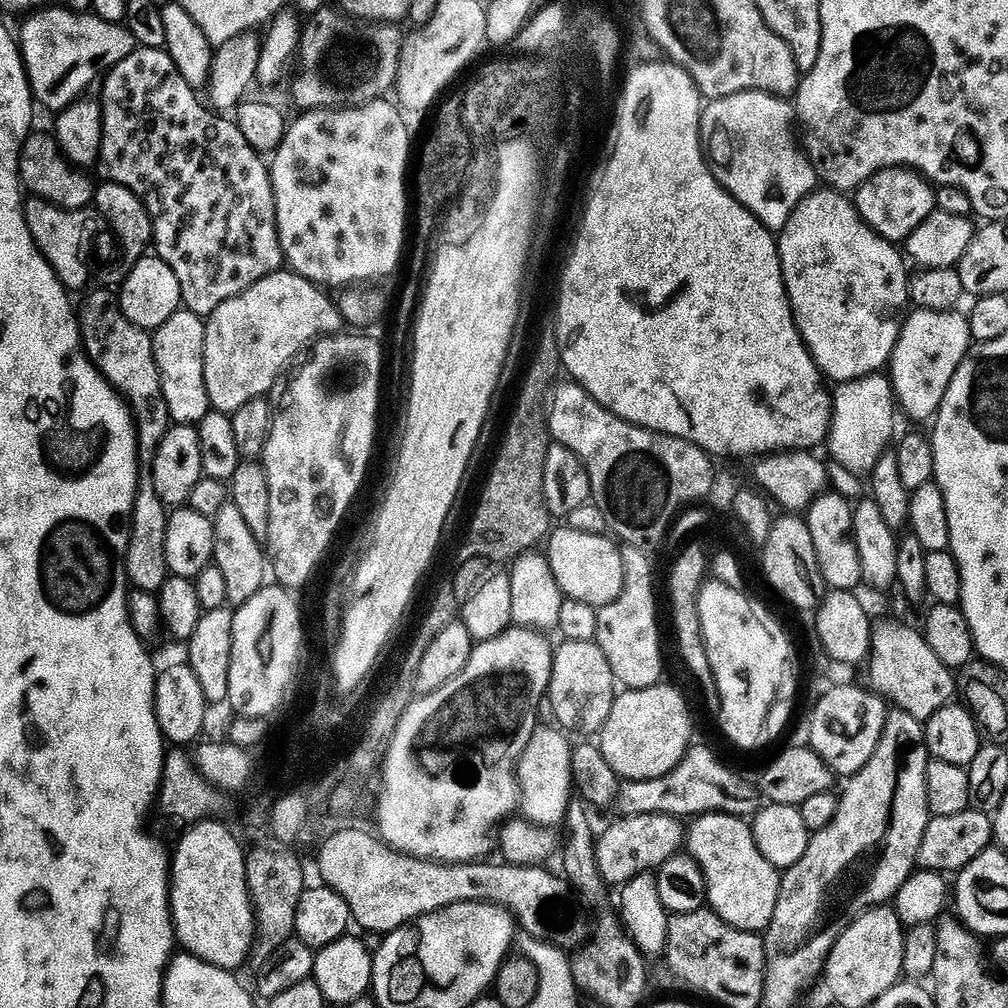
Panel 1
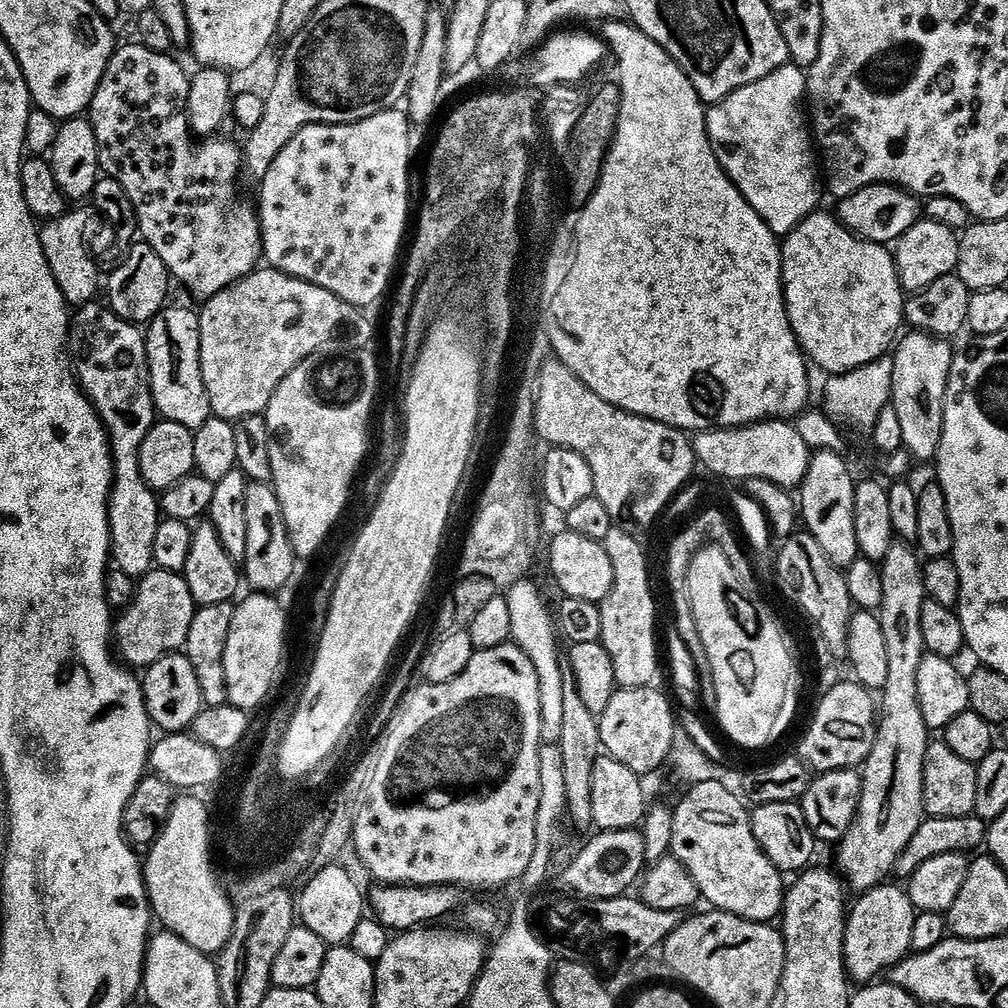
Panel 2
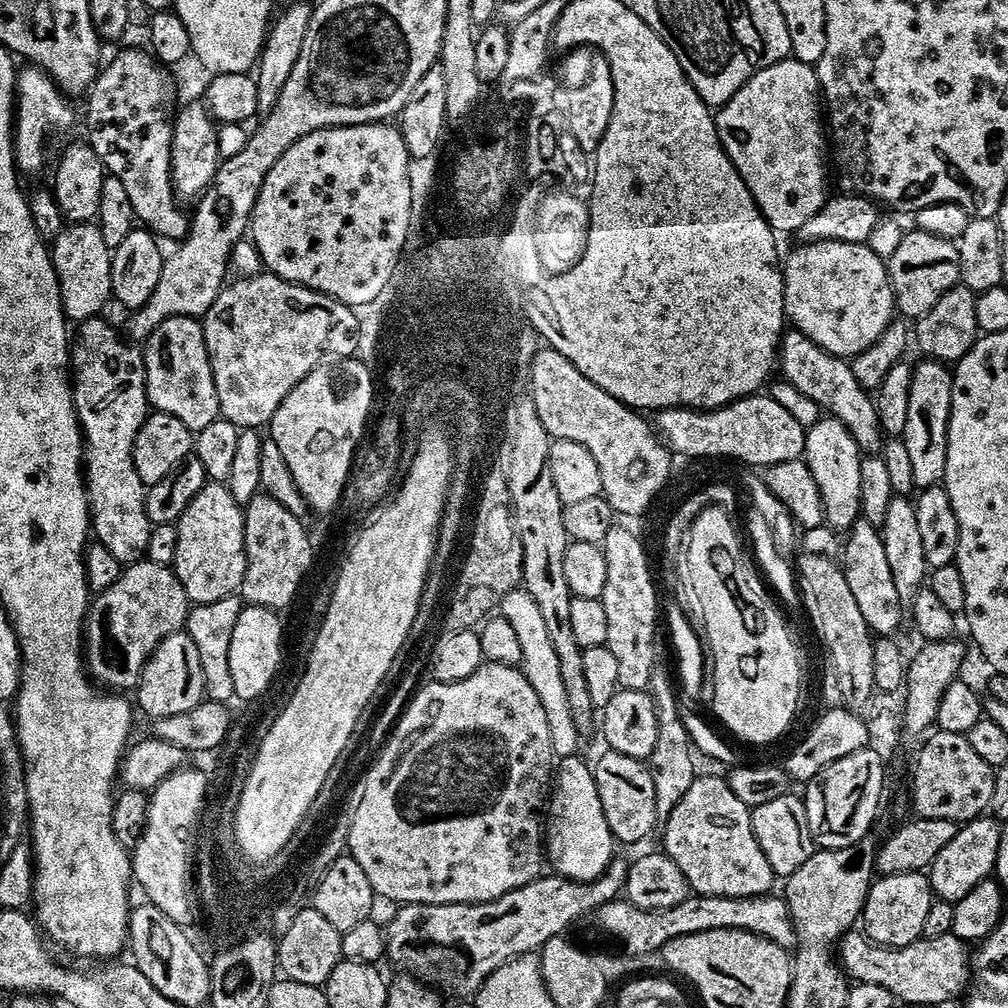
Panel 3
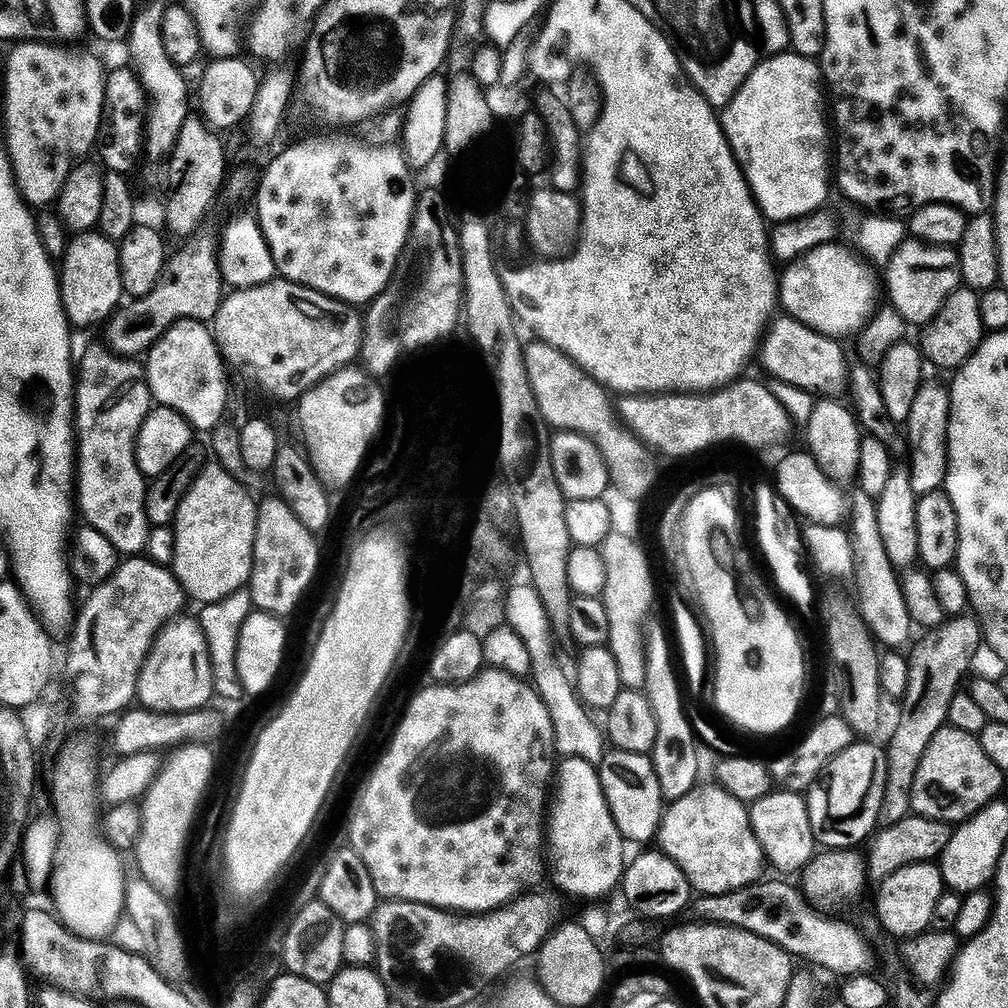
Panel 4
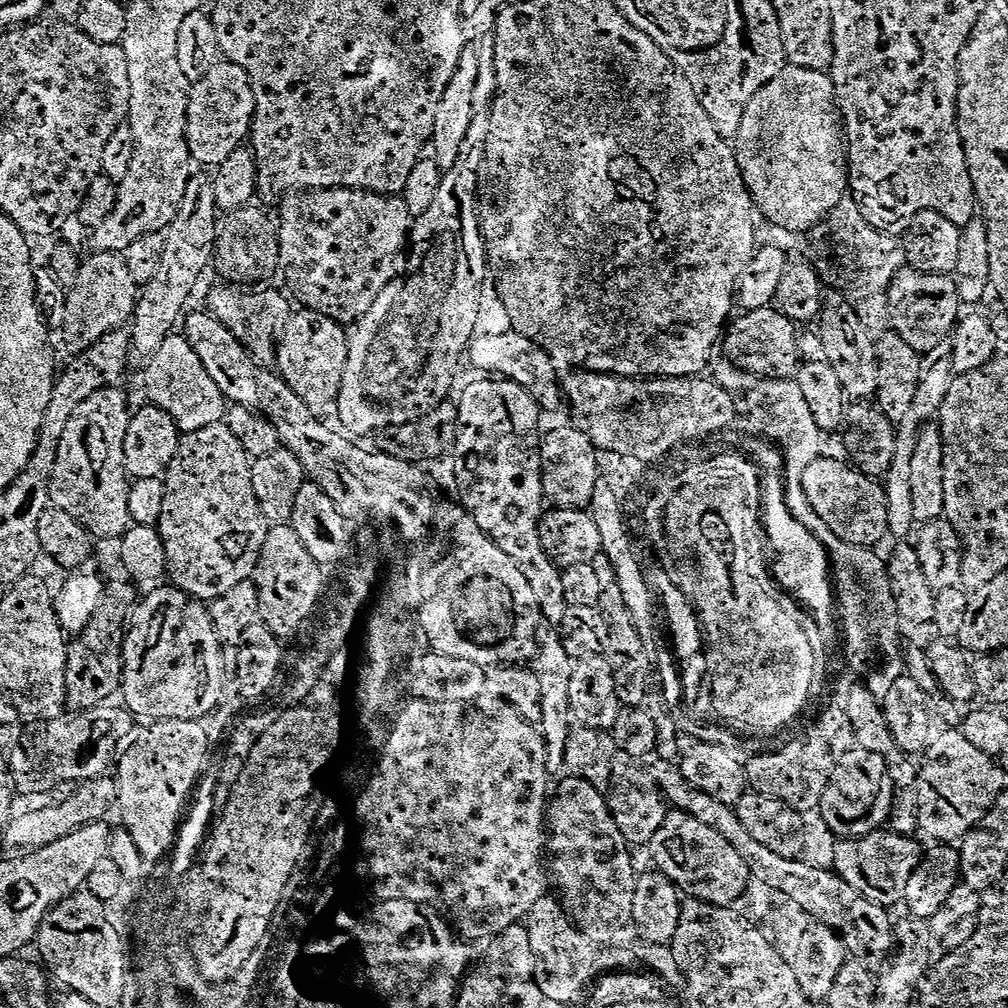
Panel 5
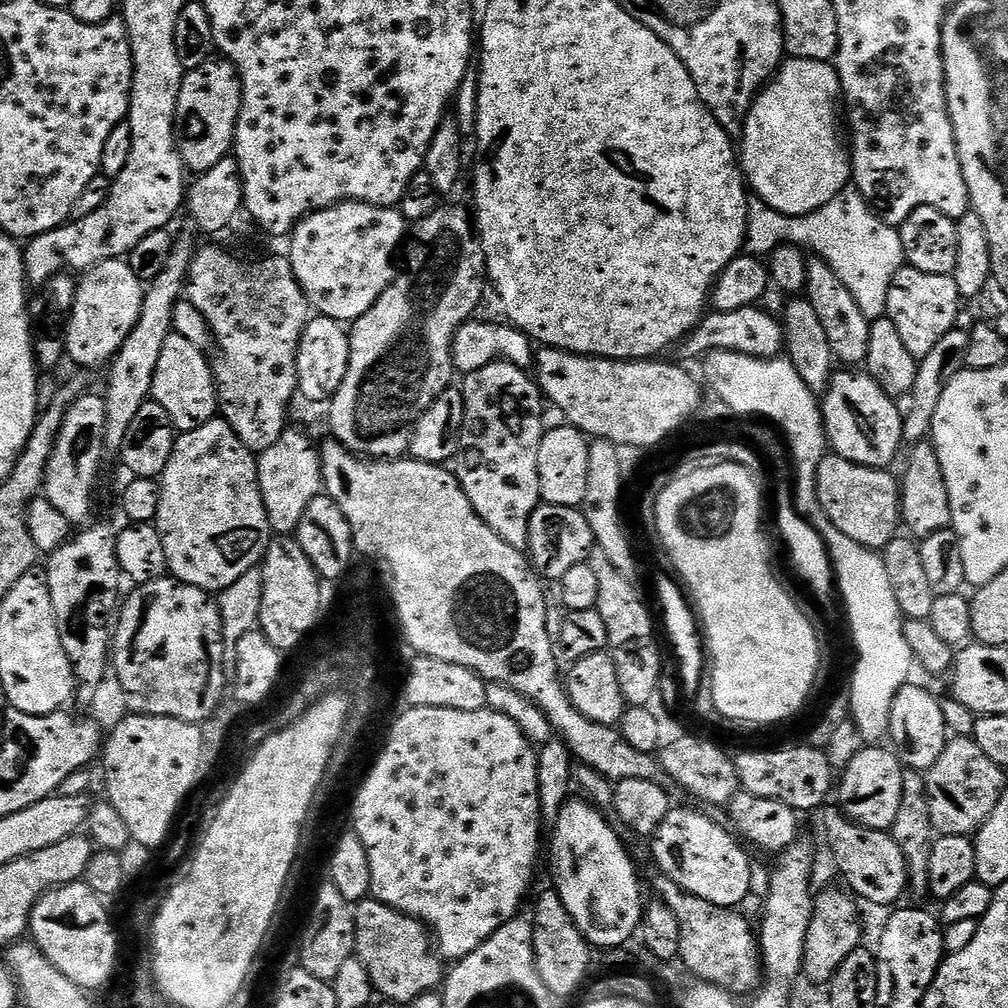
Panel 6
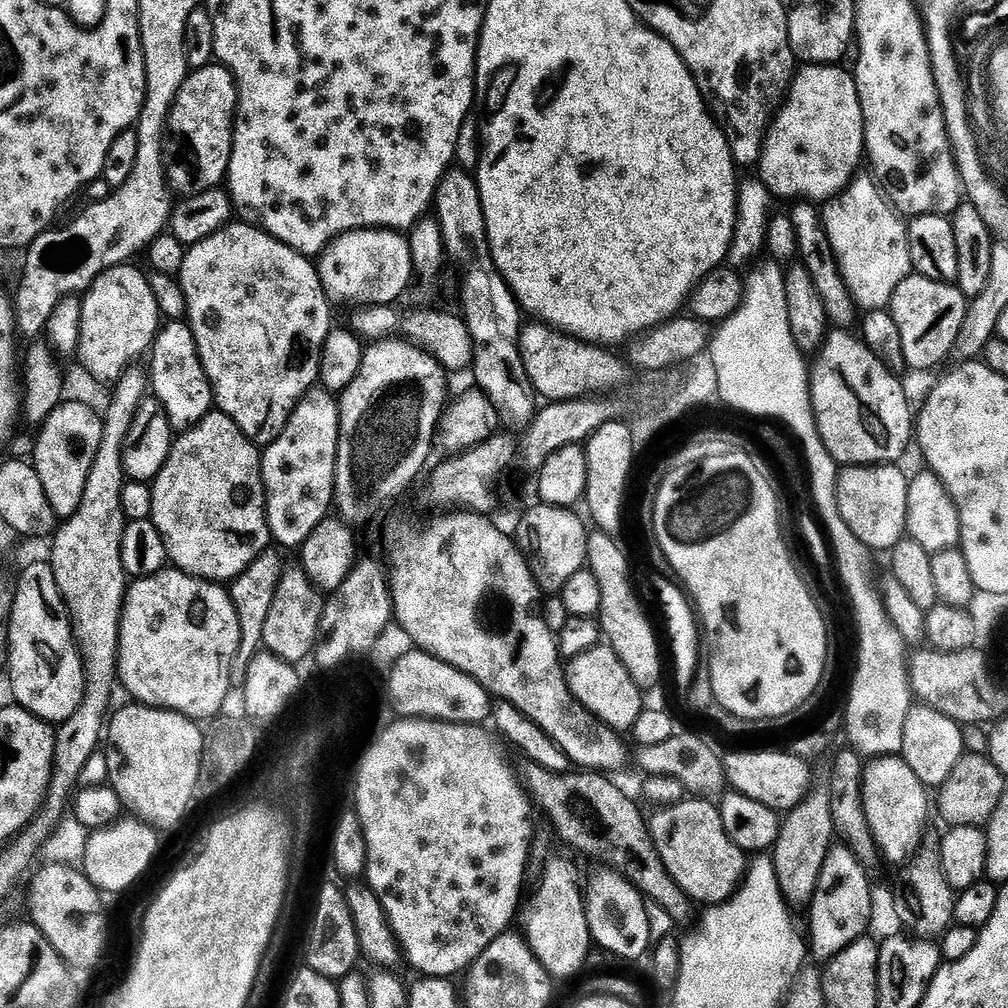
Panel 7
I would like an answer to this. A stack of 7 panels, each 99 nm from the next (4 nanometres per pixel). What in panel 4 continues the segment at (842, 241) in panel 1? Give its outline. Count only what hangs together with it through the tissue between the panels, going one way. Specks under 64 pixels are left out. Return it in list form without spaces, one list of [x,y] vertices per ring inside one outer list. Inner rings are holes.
[[[836,242],[820,245],[789,263],[778,280],[778,300],[784,308],[783,311],[792,319],[813,328],[823,336],[845,338],[844,336],[850,335],[851,332],[859,333],[873,315],[872,276],[846,249],[839,248],[838,245]]]

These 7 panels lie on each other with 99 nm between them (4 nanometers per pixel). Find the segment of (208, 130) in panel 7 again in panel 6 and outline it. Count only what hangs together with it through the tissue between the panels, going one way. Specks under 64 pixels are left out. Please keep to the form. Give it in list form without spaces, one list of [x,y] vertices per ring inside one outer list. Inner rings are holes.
[[[213,58],[202,66],[185,71],[176,107],[176,147],[180,149],[180,157],[184,160],[189,173],[206,172],[230,156],[236,143],[236,123],[240,117],[243,101],[244,87],[240,85],[236,67],[229,60]]]

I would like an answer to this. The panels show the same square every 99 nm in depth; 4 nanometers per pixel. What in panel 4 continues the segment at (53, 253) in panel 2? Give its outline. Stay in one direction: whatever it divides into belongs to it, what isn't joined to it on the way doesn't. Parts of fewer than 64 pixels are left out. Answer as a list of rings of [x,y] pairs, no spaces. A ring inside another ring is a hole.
[[[96,230],[85,232],[69,243],[68,250],[62,257],[62,263],[58,268],[60,297],[69,321],[80,328],[92,328],[100,323],[103,325],[121,307],[126,296],[122,286],[120,250],[117,241],[109,240]]]

